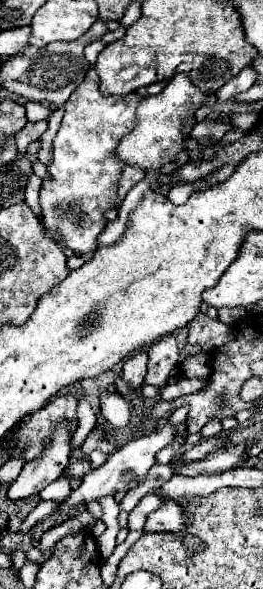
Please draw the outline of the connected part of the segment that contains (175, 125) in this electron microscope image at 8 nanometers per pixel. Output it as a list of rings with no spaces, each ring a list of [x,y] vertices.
[[[181,73],[175,75],[159,95],[145,97],[145,101],[141,101],[141,105],[137,107],[133,133],[123,135],[123,139],[119,141],[119,145],[115,149],[117,157],[125,165],[133,165],[143,171],[161,169],[163,165],[171,163],[177,157],[177,153],[185,149],[185,141],[181,139],[183,119],[187,115],[195,113],[195,109],[199,109],[203,105],[207,95],[209,93],[197,89],[185,75],[181,75]]]

